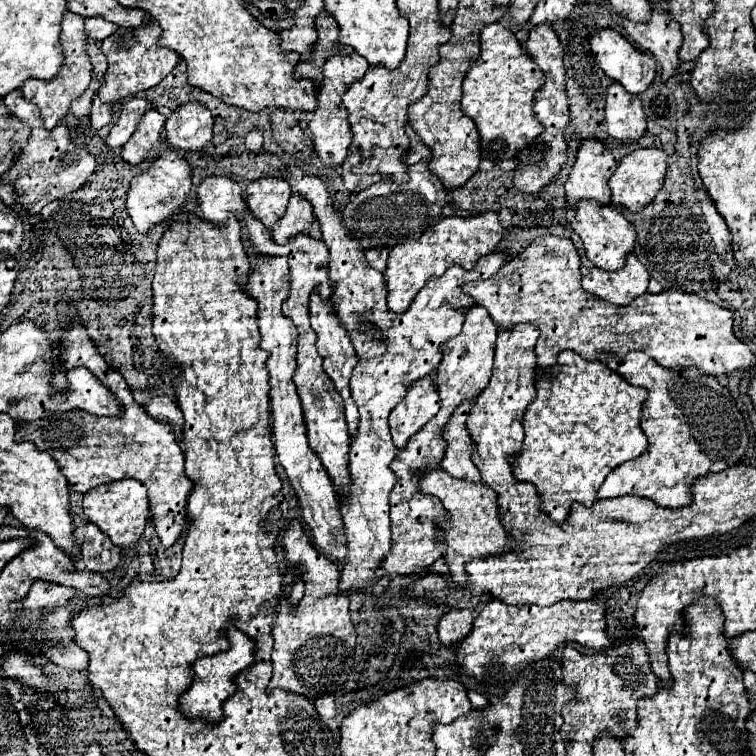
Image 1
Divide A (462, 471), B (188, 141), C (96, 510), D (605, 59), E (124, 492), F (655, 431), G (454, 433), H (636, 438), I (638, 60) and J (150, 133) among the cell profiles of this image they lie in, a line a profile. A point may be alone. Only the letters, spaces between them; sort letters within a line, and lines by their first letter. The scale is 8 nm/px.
A G
B
C E
D I
F
H
J

